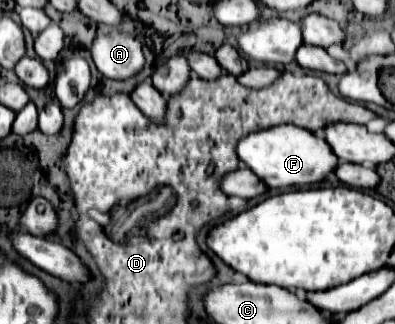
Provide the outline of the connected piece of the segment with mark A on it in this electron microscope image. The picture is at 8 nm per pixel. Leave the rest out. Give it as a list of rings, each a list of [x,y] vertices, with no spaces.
[[[104,32],[90,46],[96,68],[114,80],[126,80],[144,66],[142,44],[128,32]]]

